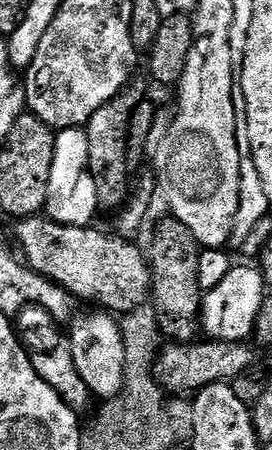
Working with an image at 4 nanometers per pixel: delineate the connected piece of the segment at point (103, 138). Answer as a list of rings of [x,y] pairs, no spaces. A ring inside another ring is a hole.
[[[138,81],[124,87],[123,92],[113,101],[101,105],[97,113],[88,121],[85,128],[89,137],[89,169],[93,173],[93,181],[97,181],[97,201],[100,208],[119,207],[127,199],[127,190],[131,187],[131,175],[127,162],[127,138],[129,125],[133,117],[133,109],[148,98],[147,87]]]

